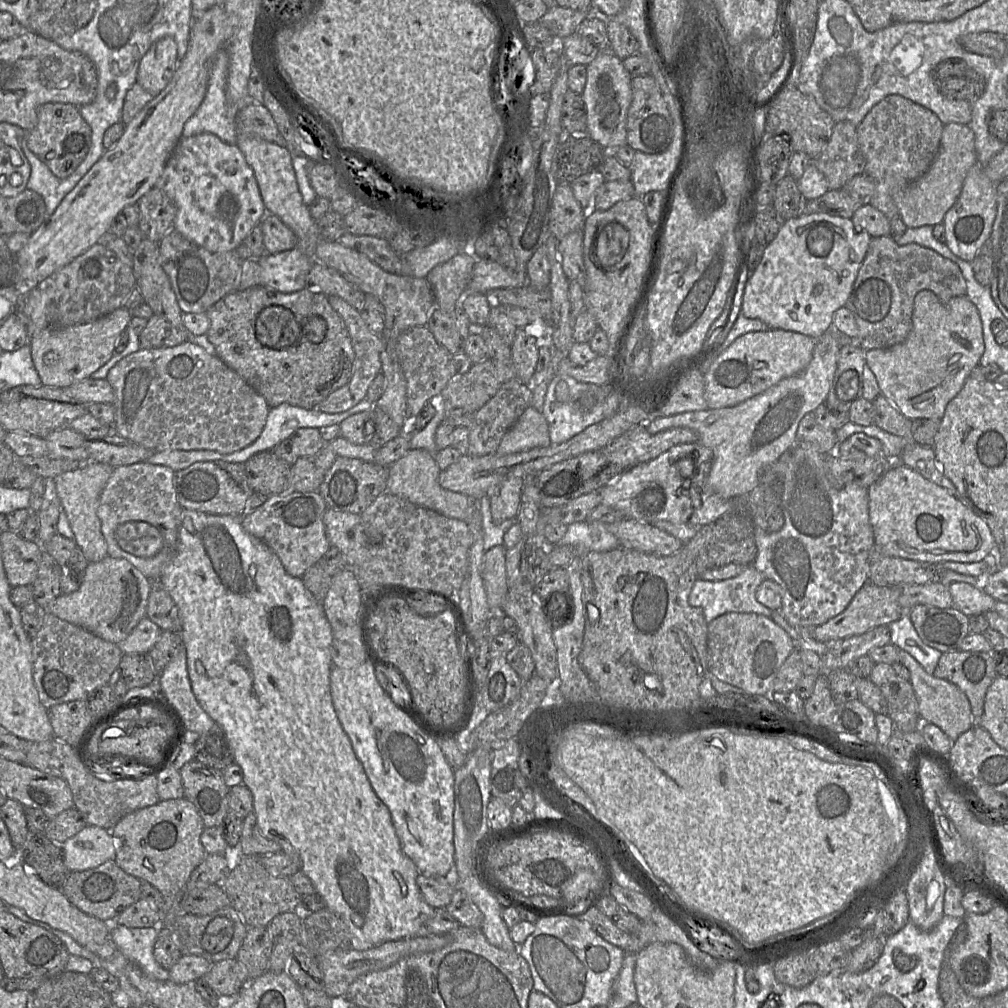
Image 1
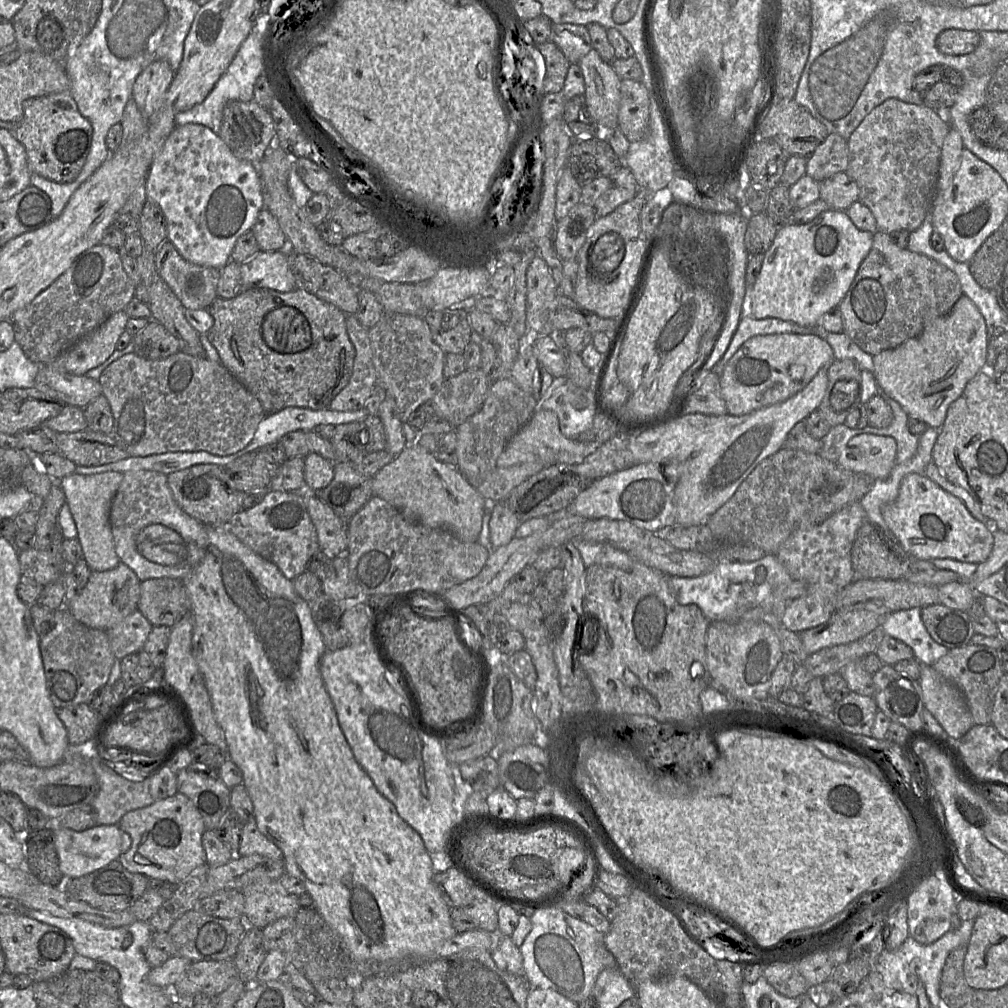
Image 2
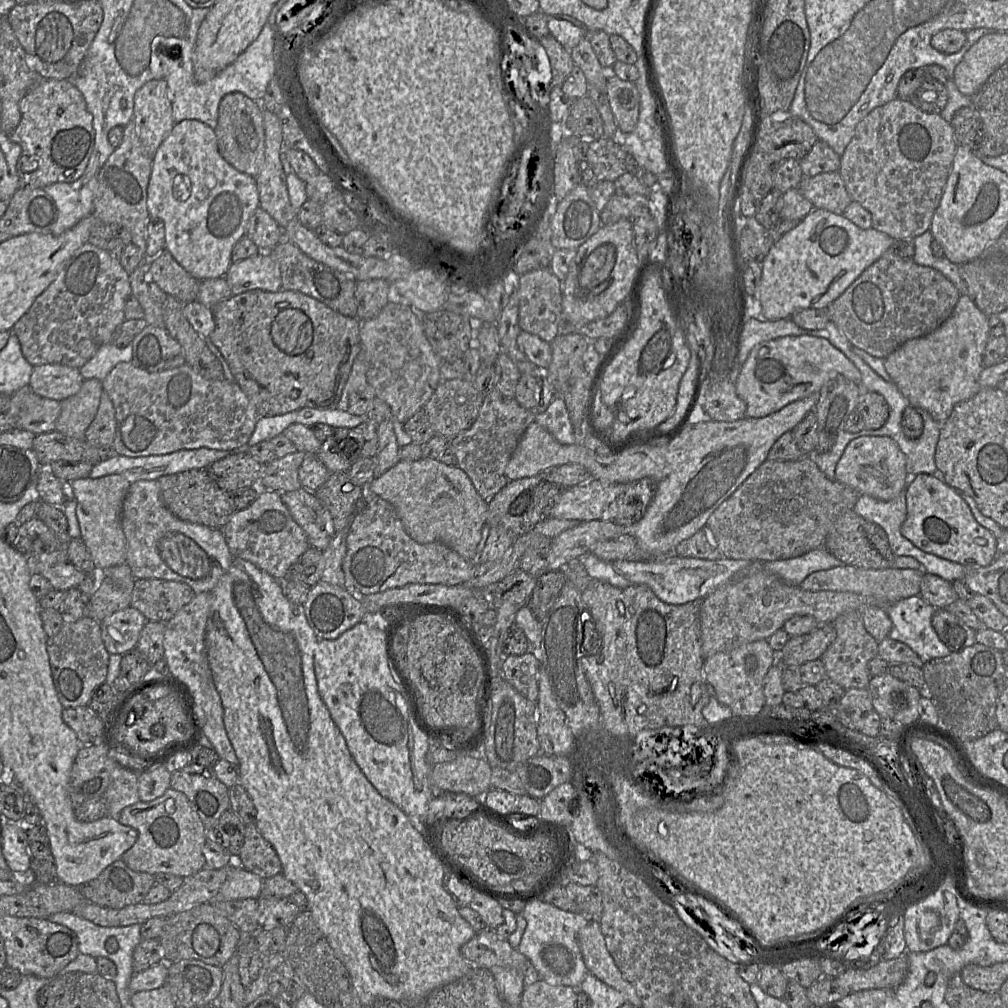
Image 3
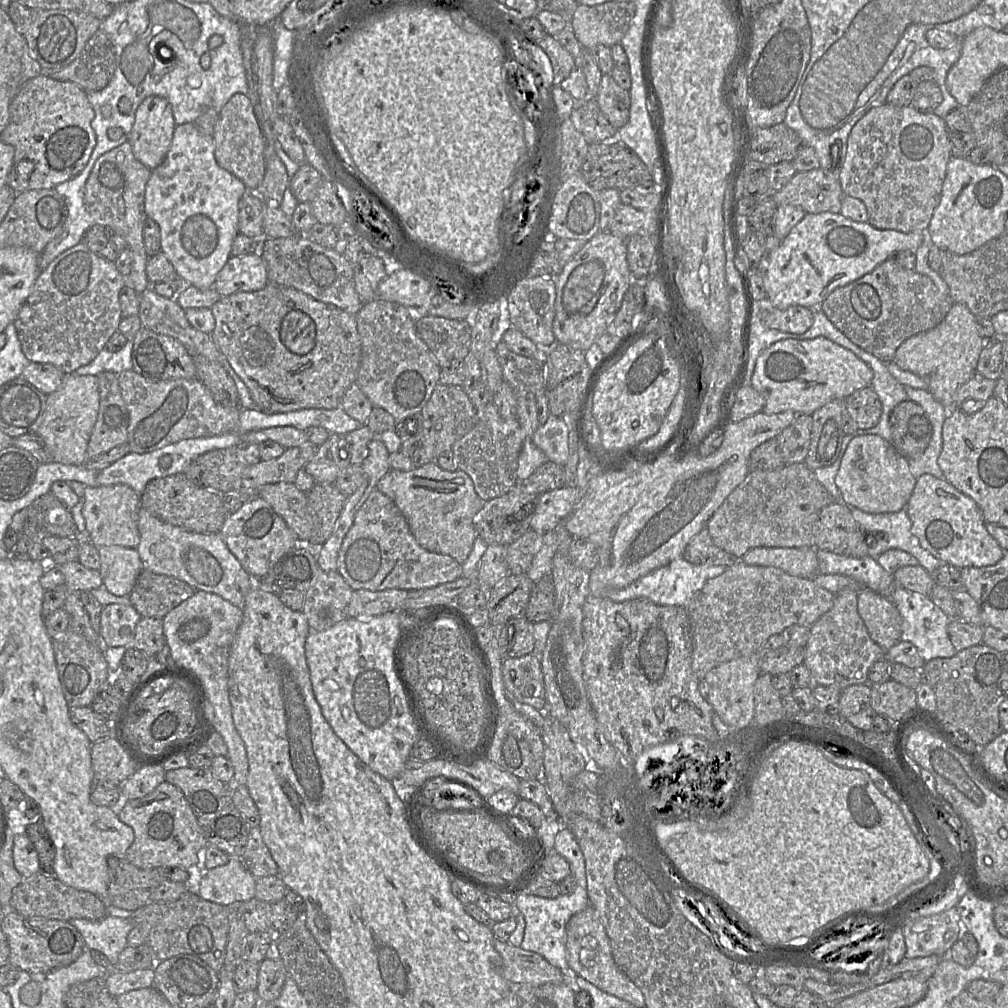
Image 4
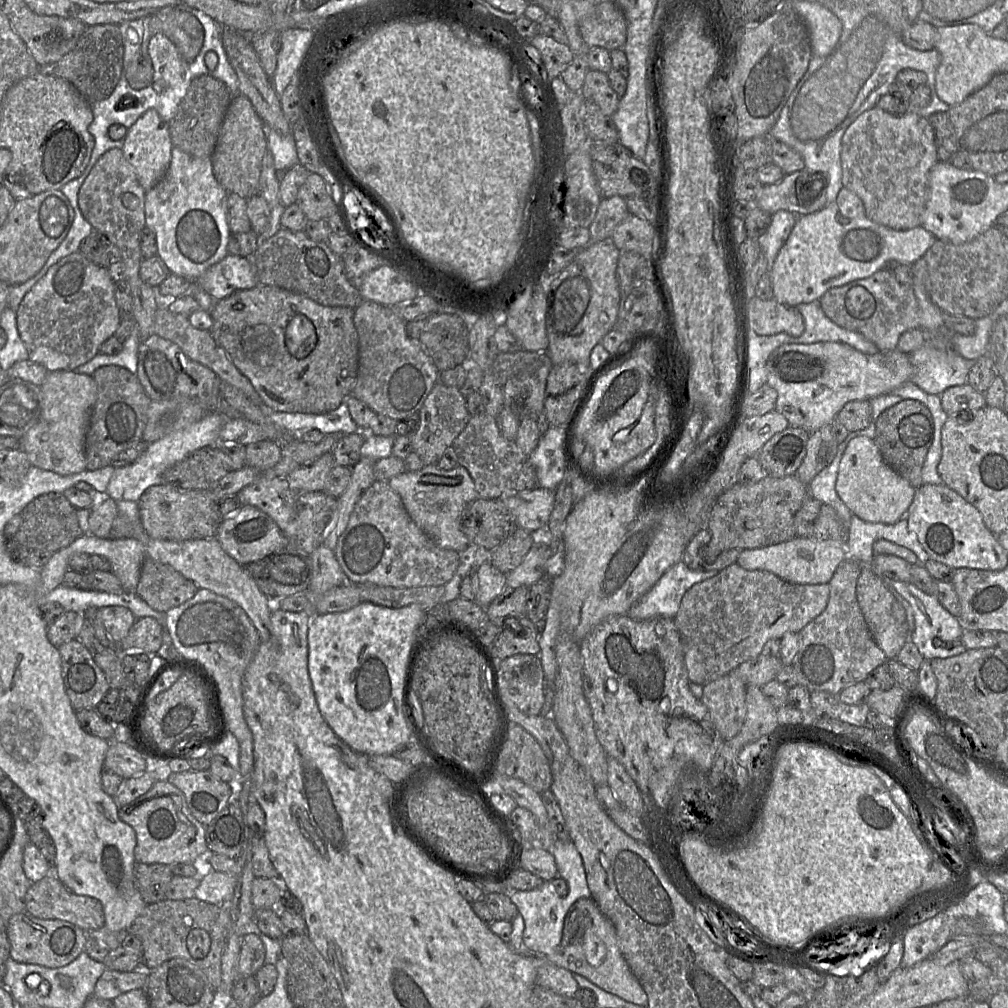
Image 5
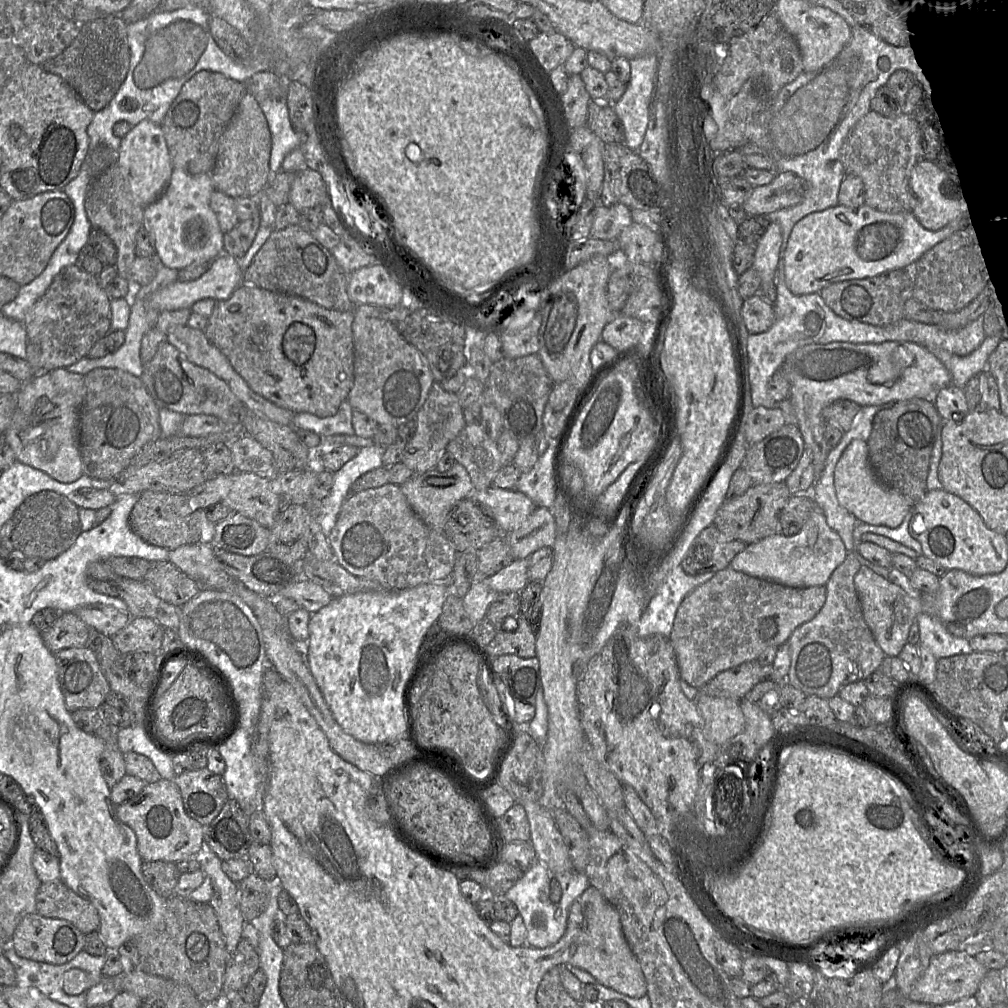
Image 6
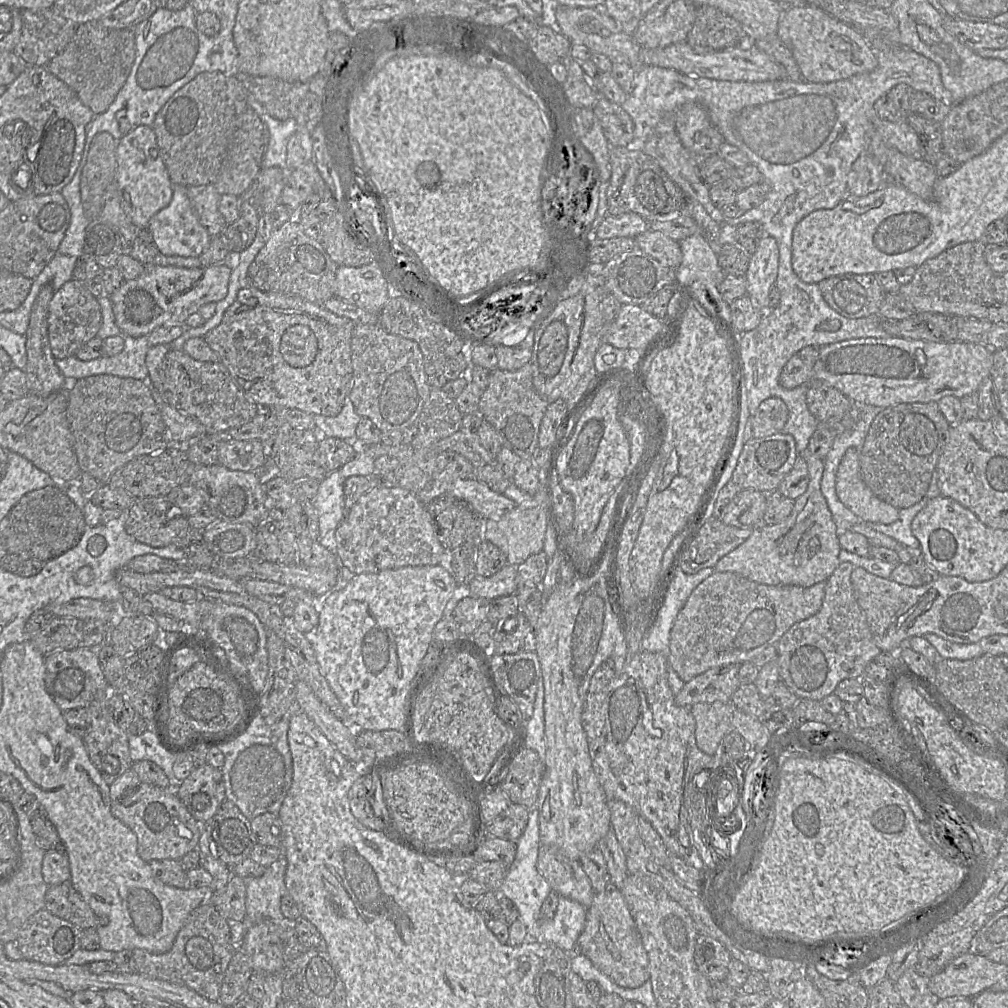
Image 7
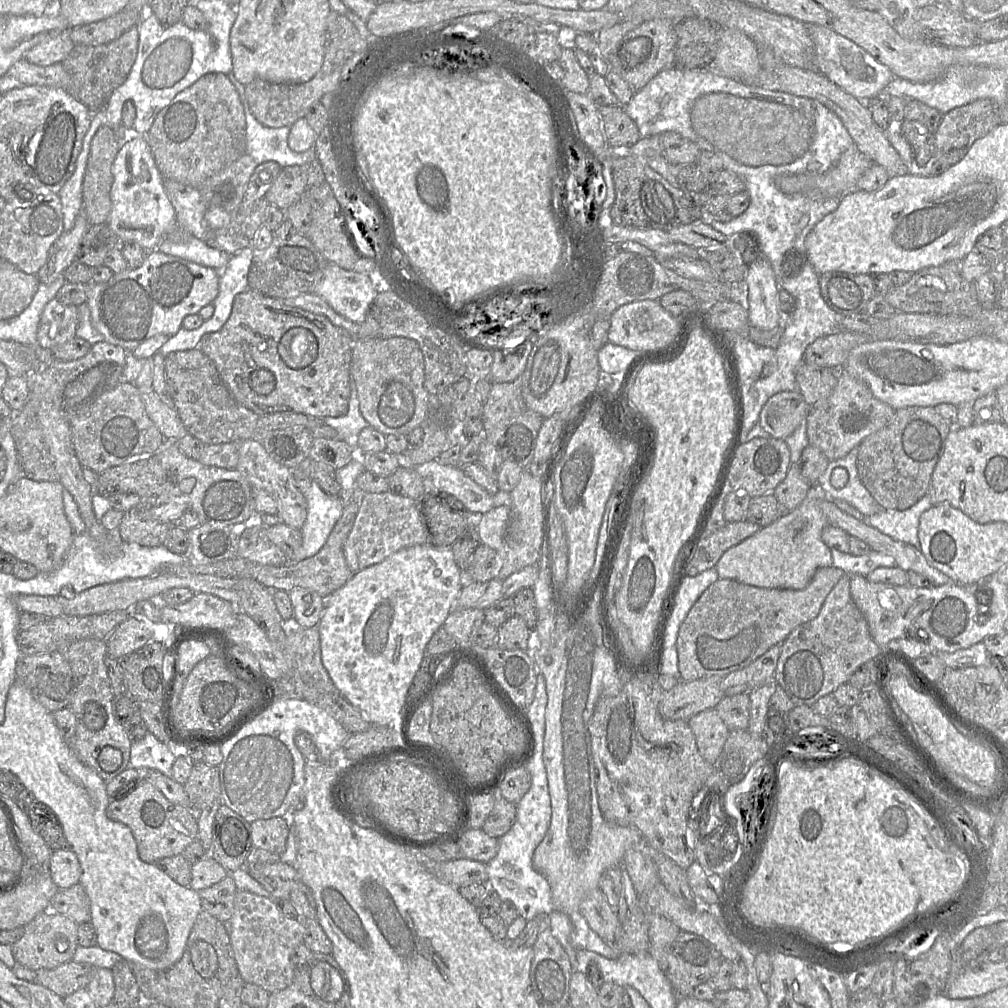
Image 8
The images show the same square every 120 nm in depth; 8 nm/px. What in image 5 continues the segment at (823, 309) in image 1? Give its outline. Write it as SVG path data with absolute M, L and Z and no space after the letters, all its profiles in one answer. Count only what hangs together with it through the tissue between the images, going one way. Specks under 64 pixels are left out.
M836 204L827 205L814 213L797 216L794 228L780 249L773 266L769 268L774 299L792 307L819 300L829 289L867 278L892 263L915 263L924 257L936 240L937 238L923 226L894 230L870 220L866 215L847 218L840 213Z

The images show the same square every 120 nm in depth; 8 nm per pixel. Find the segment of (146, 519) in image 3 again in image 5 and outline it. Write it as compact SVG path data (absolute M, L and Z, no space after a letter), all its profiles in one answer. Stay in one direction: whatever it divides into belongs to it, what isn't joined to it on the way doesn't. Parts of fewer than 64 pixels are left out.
M216 537L173 541L149 539L145 546L146 558L168 564L200 589L206 589L239 605L255 627L261 642L271 636L272 602L259 590L245 567L229 556Z

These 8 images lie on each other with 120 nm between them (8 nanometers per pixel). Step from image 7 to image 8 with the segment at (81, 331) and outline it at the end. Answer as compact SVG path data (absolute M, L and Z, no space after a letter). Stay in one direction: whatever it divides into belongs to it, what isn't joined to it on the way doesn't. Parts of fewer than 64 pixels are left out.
M53 298L41 313L37 331L40 346L53 350L55 347L76 337L78 307Z

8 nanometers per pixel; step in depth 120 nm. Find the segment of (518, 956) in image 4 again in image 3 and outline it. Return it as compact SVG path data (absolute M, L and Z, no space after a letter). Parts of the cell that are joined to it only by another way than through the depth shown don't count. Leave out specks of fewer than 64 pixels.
M486 928L470 939L461 947L461 954L474 967L491 969L494 966L516 969L524 974L524 989L526 986L539 980L539 975L530 960L520 953L518 949L510 946L508 940L499 939L495 930Z

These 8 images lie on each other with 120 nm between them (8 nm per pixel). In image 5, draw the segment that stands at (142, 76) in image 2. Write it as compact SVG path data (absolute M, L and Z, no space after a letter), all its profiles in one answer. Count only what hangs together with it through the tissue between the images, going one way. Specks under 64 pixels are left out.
M148 109L127 129L123 142L122 152L125 159L133 167L142 188L149 191L161 180L170 163L173 145L168 122L163 121L156 110Z

